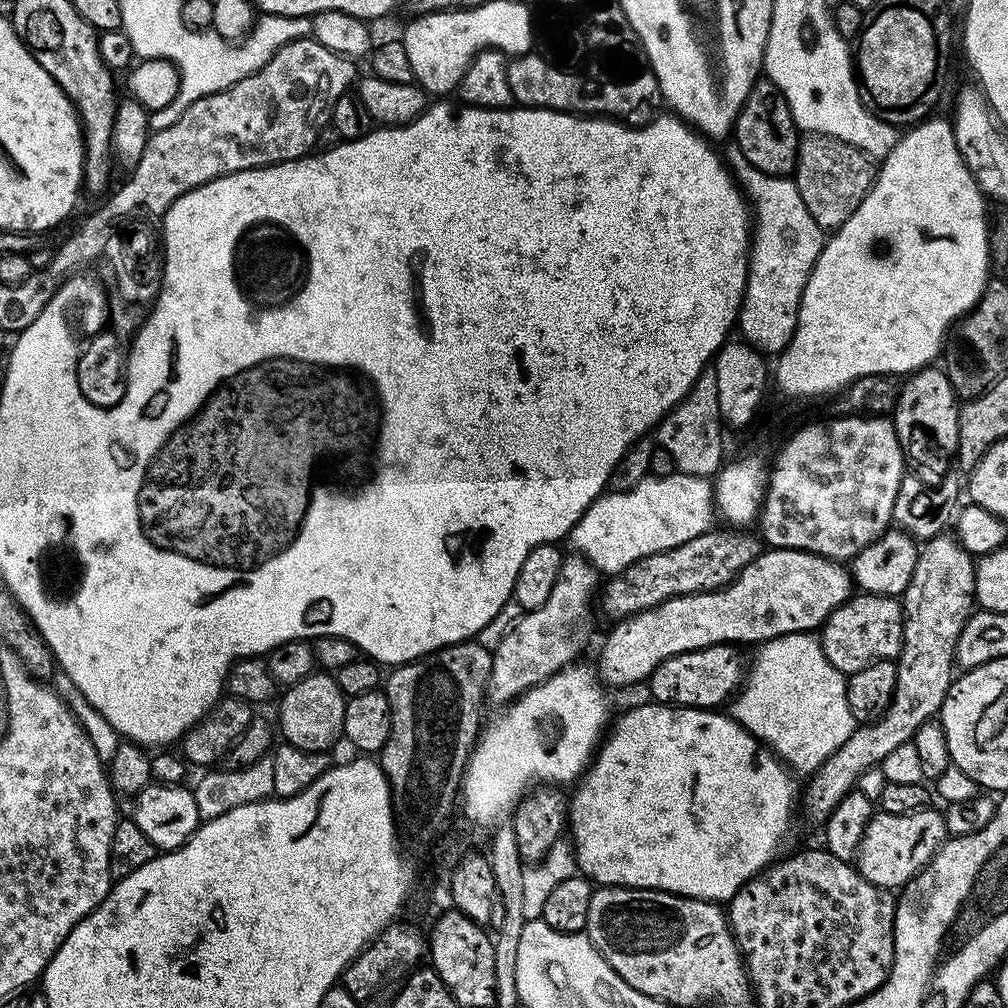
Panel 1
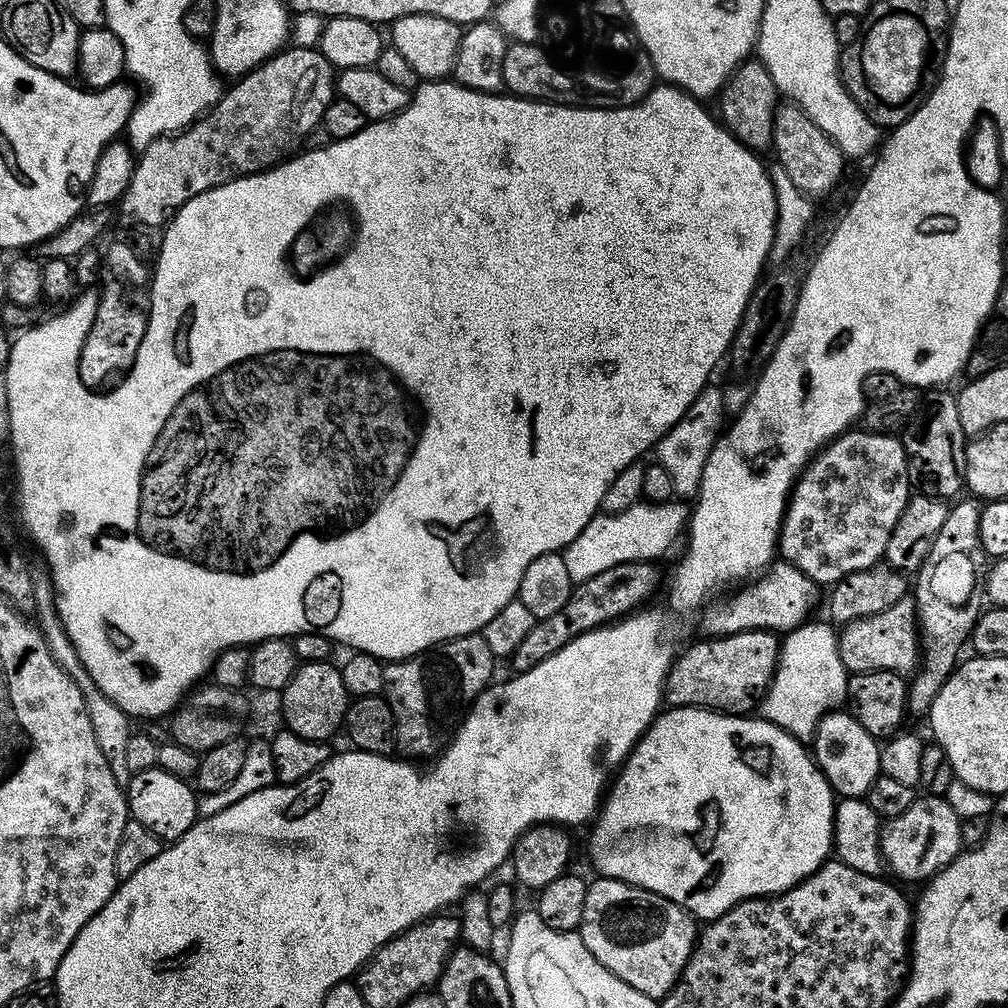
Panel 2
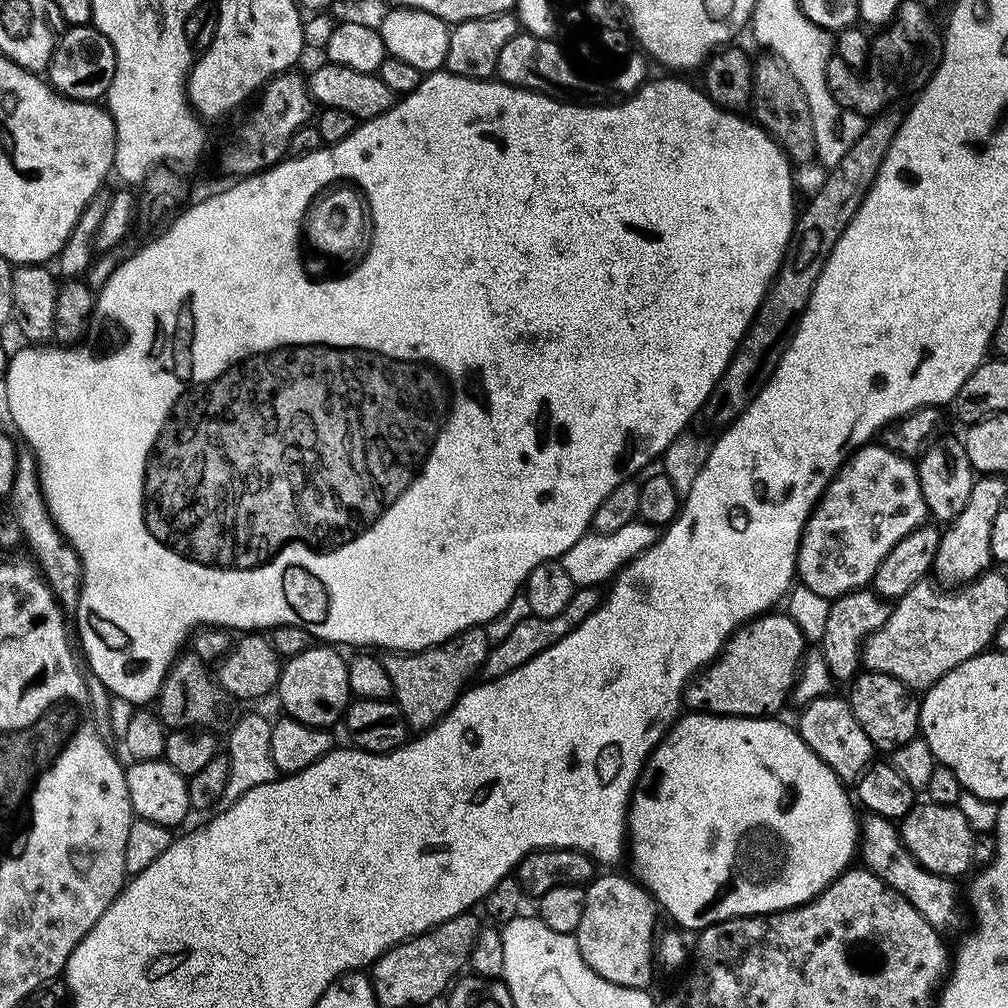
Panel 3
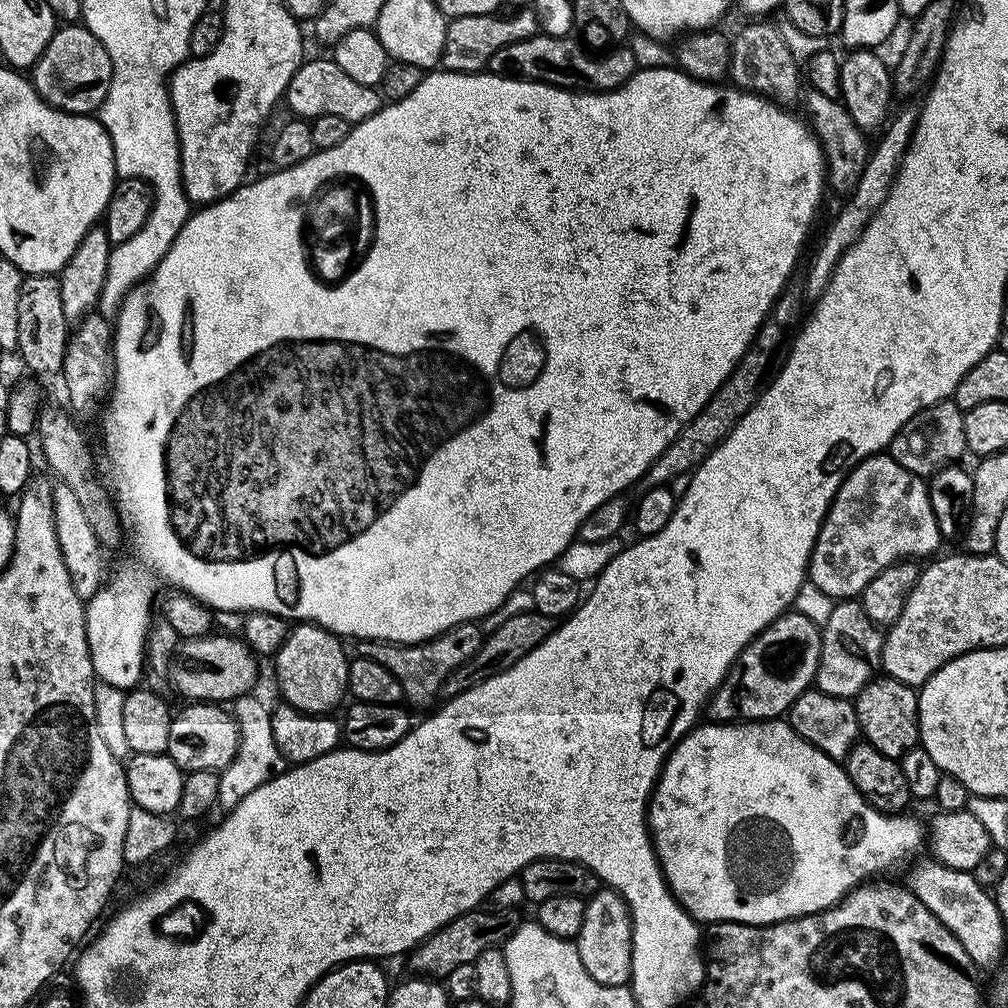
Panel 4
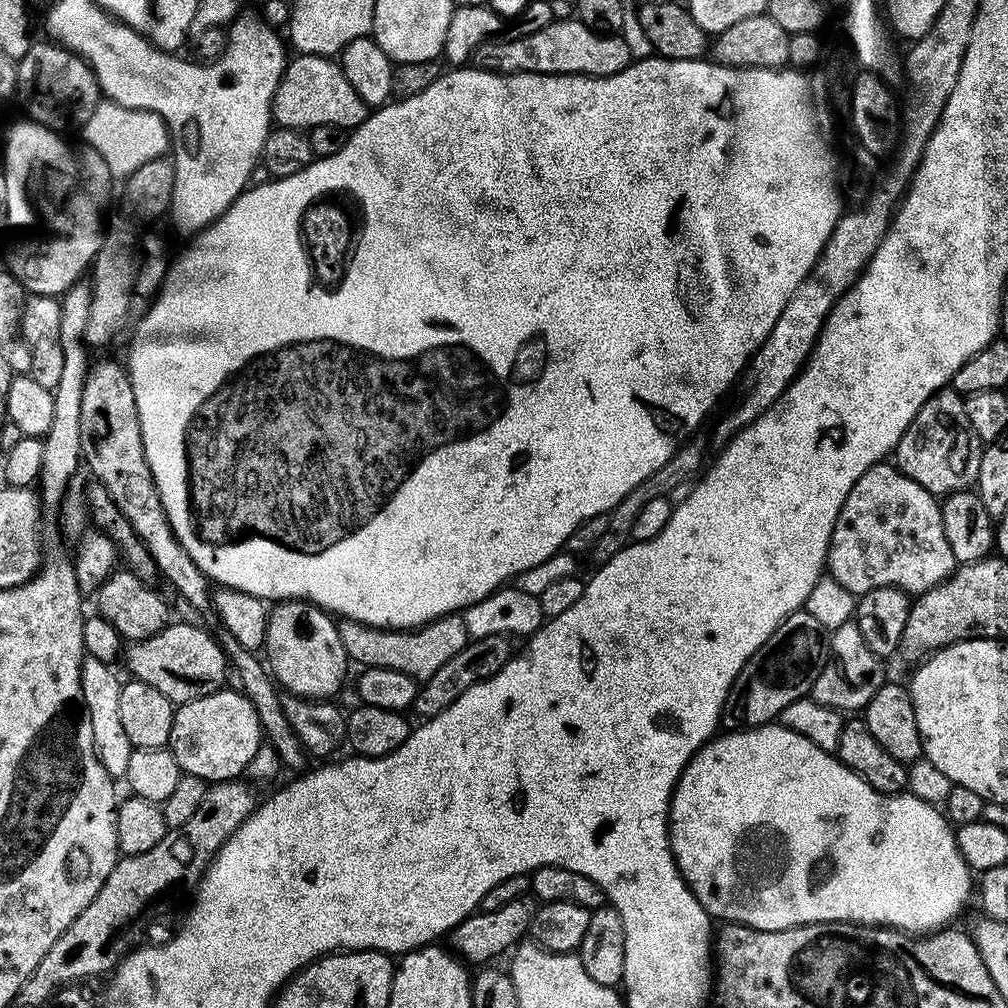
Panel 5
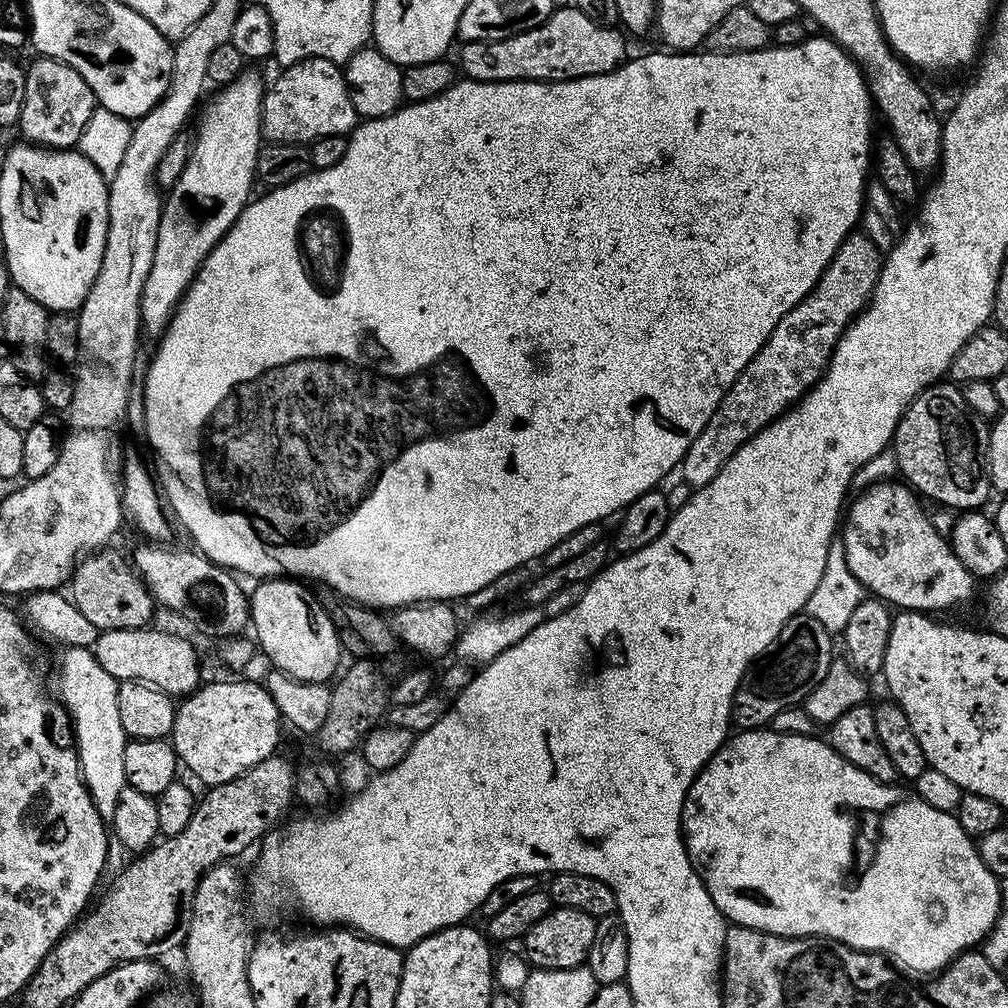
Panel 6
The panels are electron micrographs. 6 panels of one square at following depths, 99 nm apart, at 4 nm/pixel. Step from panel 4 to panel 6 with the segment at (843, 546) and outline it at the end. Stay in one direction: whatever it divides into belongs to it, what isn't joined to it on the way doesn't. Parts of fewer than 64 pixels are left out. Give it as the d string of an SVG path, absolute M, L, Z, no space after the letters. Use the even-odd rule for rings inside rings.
M881 482L869 484L856 501L847 505L842 516L842 531L839 543L844 546L846 566L850 566L850 574L858 578L858 582L873 597L896 610L940 614L943 608L952 608L955 604L964 604L976 592L977 581L958 562L951 543L945 533L936 529L933 517L924 513L921 497L907 483Z

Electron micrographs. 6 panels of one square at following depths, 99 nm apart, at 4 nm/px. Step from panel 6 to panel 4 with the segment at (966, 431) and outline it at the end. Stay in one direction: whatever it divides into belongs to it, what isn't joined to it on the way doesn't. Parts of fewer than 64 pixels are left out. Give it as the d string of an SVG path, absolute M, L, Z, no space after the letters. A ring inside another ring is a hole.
M951 398L940 400L921 410L911 425L899 432L890 445L890 455L894 462L898 462L898 466L906 466L906 470L910 470L915 476L925 478L931 477L940 468L957 463L961 459L959 456L967 452L964 413Z

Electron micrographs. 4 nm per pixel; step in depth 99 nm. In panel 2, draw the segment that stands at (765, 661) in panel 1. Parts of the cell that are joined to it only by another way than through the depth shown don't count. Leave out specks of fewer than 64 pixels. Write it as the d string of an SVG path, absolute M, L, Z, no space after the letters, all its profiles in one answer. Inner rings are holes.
M824 622L821 628L793 630L783 637L780 645L780 661L776 667L776 677L768 692L758 705L758 712L763 719L786 730L797 740L804 742L816 735L816 727L827 712L837 711L847 701L847 679L850 675L838 654L838 632L831 623Z

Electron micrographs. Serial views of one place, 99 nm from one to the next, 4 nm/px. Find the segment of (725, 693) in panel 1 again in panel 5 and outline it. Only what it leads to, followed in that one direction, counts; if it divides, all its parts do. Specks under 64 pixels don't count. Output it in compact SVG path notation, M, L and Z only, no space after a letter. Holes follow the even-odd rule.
M803 610L791 612L780 623L778 630L774 630L774 634L770 634L770 638L766 638L766 642L758 646L758 650L754 650L754 654L744 663L742 670L734 678L730 686L730 694L724 703L723 727L728 730L739 730L773 723L780 717L782 710L786 710L786 706L805 699L811 693L827 654L826 629L809 612Z

